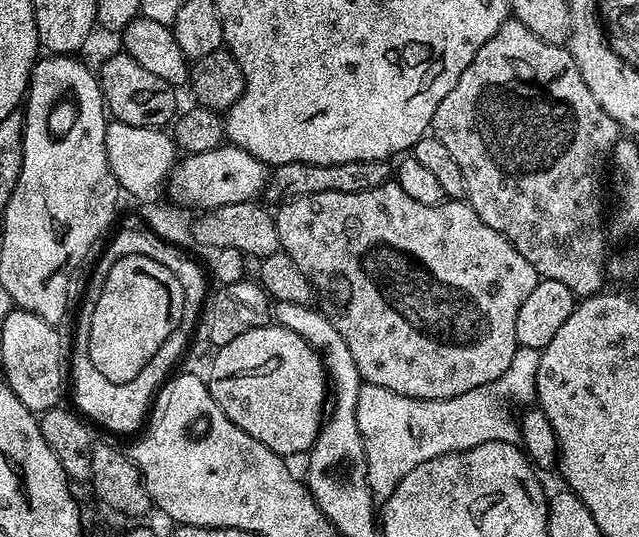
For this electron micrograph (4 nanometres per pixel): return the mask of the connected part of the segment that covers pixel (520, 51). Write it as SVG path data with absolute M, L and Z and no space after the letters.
M516 18L507 19L506 24L491 39L480 45L480 53L476 53L468 69L460 73L460 81L456 81L452 93L448 93L448 97L444 97L440 105L436 105L432 133L438 138L440 145L444 145L448 153L452 153L452 161L460 165L460 173L466 186L465 202L469 203L480 221L484 221L484 225L496 229L496 233L500 233L522 254L524 261L528 261L528 265L536 269L539 277L568 285L568 289L572 289L576 297L597 295L603 290L602 282L607 282L608 279L604 270L608 261L608 250L606 251L606 235L602 232L602 174L605 171L607 174L610 154L620 138L620 128L618 122L600 105L600 101L592 97L592 89L588 89L574 56L565 46L536 37L532 29L525 27Z

